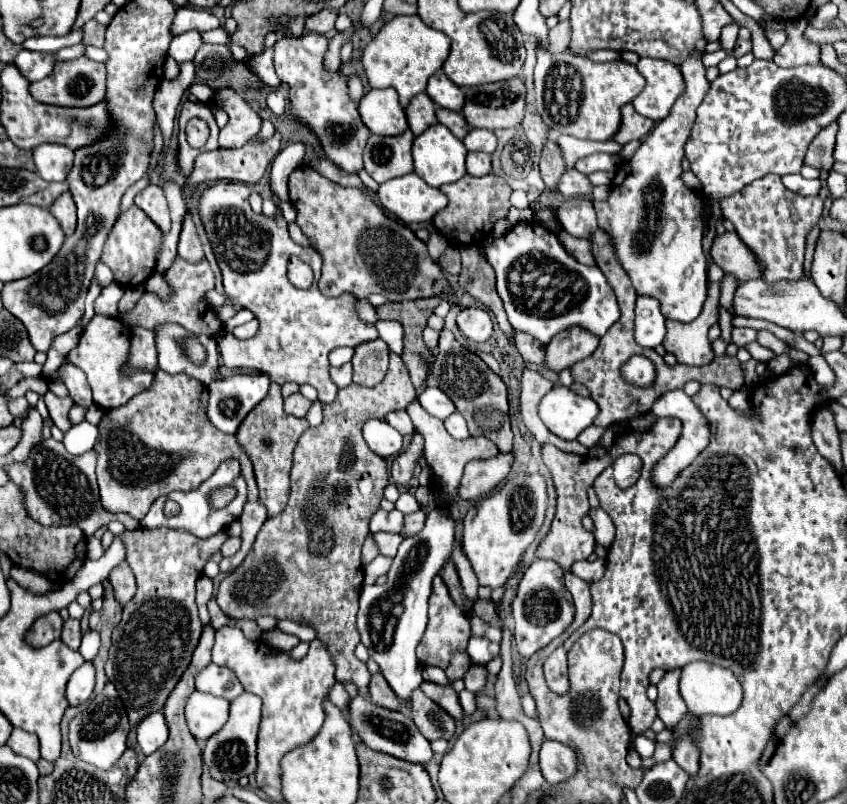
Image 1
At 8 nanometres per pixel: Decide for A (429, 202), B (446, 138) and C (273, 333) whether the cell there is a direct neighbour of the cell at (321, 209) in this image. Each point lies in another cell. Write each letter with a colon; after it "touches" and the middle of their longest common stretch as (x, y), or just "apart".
A: touches (382, 208)
B: apart
C: touches (320, 277)

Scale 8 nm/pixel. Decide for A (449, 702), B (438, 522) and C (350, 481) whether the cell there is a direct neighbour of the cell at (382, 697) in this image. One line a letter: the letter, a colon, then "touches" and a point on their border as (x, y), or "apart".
A: apart
B: touches (391, 686)
C: touches (368, 686)

